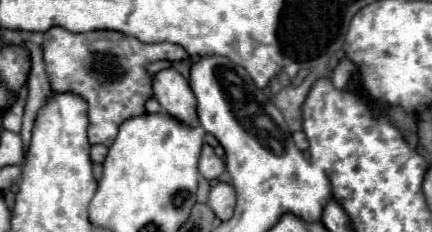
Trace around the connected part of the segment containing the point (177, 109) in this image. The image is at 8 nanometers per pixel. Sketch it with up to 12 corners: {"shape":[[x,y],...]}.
{"shape":[[167,67],[153,77],[153,95],[165,113],[197,125],[187,79]]}

